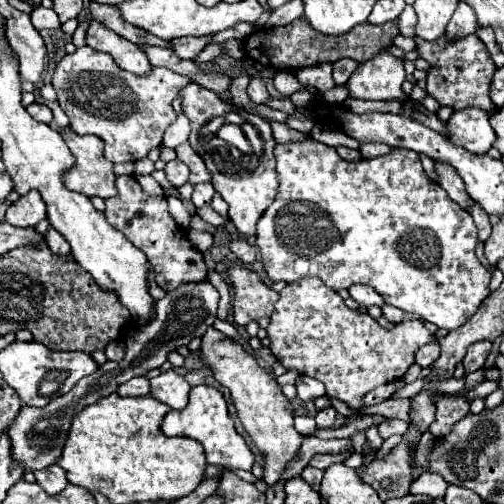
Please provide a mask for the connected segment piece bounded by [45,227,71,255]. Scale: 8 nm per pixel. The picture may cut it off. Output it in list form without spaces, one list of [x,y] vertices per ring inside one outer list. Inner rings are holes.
[[[49,227],[49,231],[45,233],[45,241],[47,245],[51,247],[53,253],[59,253],[59,255],[69,255],[71,249],[69,249],[69,243],[61,237],[61,233],[57,233],[53,227]]]

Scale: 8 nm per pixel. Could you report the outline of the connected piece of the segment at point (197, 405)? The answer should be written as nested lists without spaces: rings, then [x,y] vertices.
[[[209,385],[193,387],[189,393],[187,407],[181,411],[169,411],[167,417],[163,419],[161,429],[167,437],[191,437],[191,439],[203,443],[209,465],[245,469],[245,471],[251,471],[251,467],[253,467],[255,455],[249,449],[243,435],[237,433],[237,429],[229,417],[223,393],[215,387],[209,387]]]

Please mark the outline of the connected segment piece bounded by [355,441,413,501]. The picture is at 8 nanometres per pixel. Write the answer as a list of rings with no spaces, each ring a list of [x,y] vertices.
[[[399,443],[393,447],[383,459],[373,461],[369,465],[361,465],[357,475],[371,485],[383,501],[393,497],[403,497],[409,491],[411,485],[411,457],[407,453],[409,443]]]

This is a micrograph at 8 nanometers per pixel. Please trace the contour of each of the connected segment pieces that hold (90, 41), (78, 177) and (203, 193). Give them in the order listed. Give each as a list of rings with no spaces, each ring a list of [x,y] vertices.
[[[95,19],[89,21],[87,45],[97,51],[109,53],[115,59],[115,63],[129,73],[135,73],[135,75],[149,73],[151,65],[149,65],[149,59],[145,57],[145,53],[141,53],[141,49],[137,45],[125,41],[121,35],[113,33],[105,25],[99,25],[99,21],[95,21]]]
[[[65,129],[61,135],[77,159],[73,169],[65,173],[65,185],[87,197],[97,195],[109,199],[117,195],[117,177],[113,173],[113,163],[103,157],[103,141],[95,135],[77,135],[71,129]]]
[[[199,183],[199,185],[195,185],[195,191],[193,191],[193,195],[191,195],[191,201],[193,201],[193,205],[195,205],[197,209],[199,209],[199,207],[205,207],[205,205],[211,203],[213,193],[215,193],[215,189],[213,189],[211,183]]]

